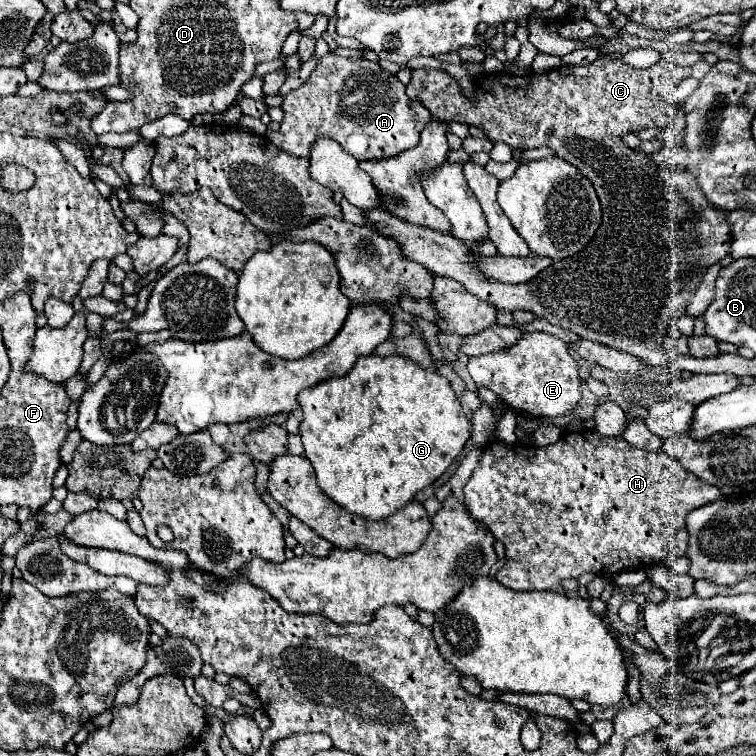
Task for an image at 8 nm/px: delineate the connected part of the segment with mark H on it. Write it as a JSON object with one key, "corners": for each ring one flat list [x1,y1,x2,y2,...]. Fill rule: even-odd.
{"corners":[[574,430,574,432,564,432,556,444,550,444,544,448,538,448,534,444,520,444,520,442,516,442,516,444,506,444,500,440,488,442,488,446,484,446,484,450,478,458,478,468,474,468,470,480,464,486,464,496,466,496,464,504,468,506,468,510,490,528,490,532,494,534,496,540,500,540,506,546,506,564,498,570,496,580,510,590,554,590,560,586,560,580,578,578,580,574,586,574,586,572,592,572,598,576,614,576,614,574,630,570,630,568,632,570,650,568,650,566,666,562,670,558,684,556,686,544,688,544,686,514,704,506,704,504,718,500,720,490,716,486,710,486,704,480,696,478,692,472,684,470,680,466,680,462,668,458,662,450,652,454,652,452,644,452,644,450,636,450,634,446,628,446,628,442,624,442,624,438,606,438,606,436,598,434,596,430]]}

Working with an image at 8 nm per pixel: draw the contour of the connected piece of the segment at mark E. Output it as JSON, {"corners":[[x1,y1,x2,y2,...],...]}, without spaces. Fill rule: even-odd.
{"corners":[[544,332,524,334,514,346,488,352,484,356,472,356,468,360,468,372,476,386,492,390,508,408,518,410,530,418,564,418,582,398,578,376,578,364,568,352,568,344]]}

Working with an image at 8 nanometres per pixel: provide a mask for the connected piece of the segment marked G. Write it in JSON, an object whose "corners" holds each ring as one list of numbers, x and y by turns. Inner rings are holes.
{"corners":[[360,356,346,376,318,382,298,394,304,420,300,436,304,456,312,462,318,486,344,510,368,520,394,514,418,490,440,478,470,438,470,420,450,382,434,370,424,370,402,356]]}

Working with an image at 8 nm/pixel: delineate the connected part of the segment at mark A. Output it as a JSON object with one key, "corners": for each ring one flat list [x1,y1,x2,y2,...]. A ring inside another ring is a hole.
{"corners":[[326,54,318,60,318,66,312,70,310,78,296,90,288,92,282,102,284,120,280,122,280,132,268,134,270,142,274,142,280,150,290,152,294,156,310,156,312,144,318,138,332,138,336,140,344,152,352,154,356,160,378,160,396,156,408,148,414,148,420,132,432,120,428,110,420,106,420,102,410,102,404,84,392,76,384,74,384,70,366,58,340,58,336,54]]}

